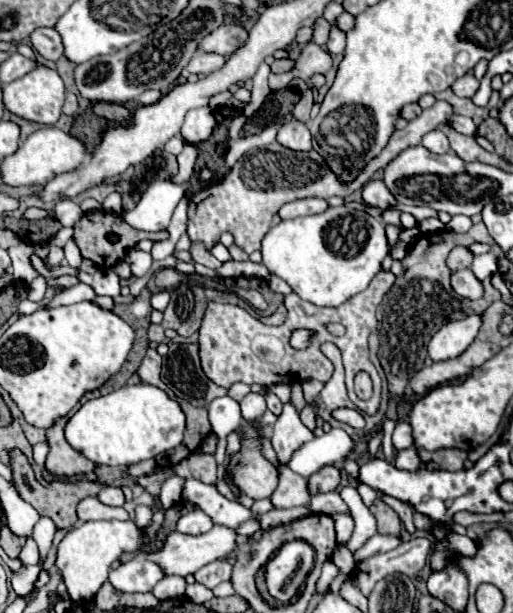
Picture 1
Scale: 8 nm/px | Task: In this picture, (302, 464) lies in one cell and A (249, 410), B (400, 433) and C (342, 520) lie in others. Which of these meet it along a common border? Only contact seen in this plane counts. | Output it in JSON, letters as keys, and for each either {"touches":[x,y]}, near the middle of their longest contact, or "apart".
{"A":"apart","B":"apart","C":"apart"}

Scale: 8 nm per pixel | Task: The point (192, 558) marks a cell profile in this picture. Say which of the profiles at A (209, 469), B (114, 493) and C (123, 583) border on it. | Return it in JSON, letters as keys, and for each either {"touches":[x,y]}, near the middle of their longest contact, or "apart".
{"A":"apart","B":"apart","C":{"touches":[156,562]}}

